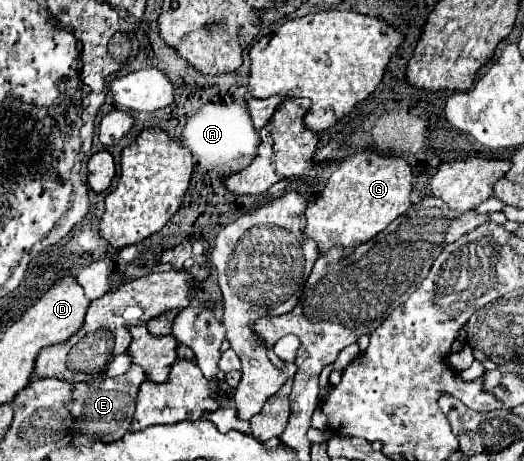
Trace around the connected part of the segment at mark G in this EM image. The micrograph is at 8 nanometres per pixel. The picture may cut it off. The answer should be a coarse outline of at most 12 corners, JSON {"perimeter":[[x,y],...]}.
{"perimeter":[[358,150],[306,208],[320,254],[350,254],[410,208],[412,166]]}

